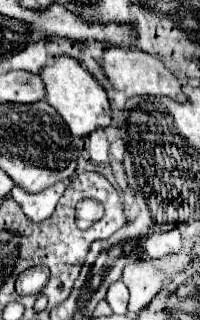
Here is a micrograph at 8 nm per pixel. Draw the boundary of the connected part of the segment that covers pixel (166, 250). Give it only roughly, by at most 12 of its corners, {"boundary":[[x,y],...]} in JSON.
{"boundary":[[179,230],[149,234],[143,250],[163,258],[181,248]]}

